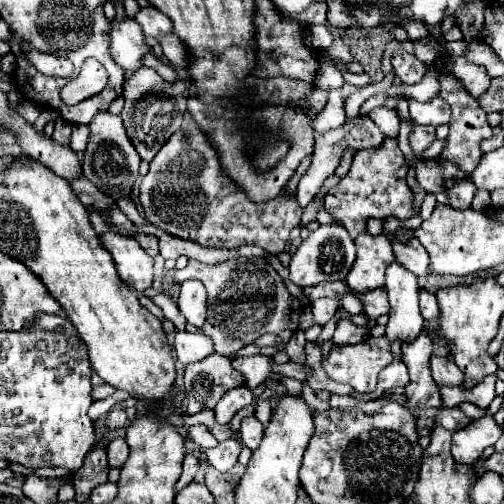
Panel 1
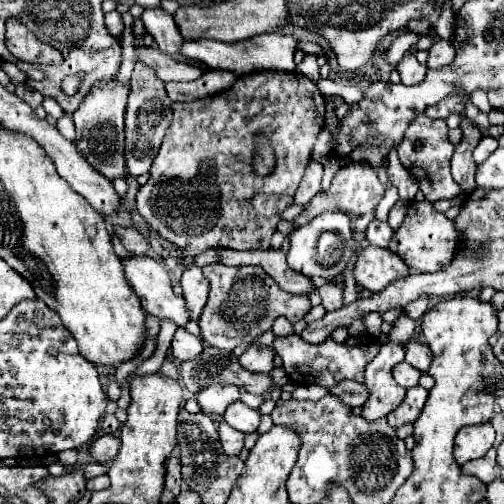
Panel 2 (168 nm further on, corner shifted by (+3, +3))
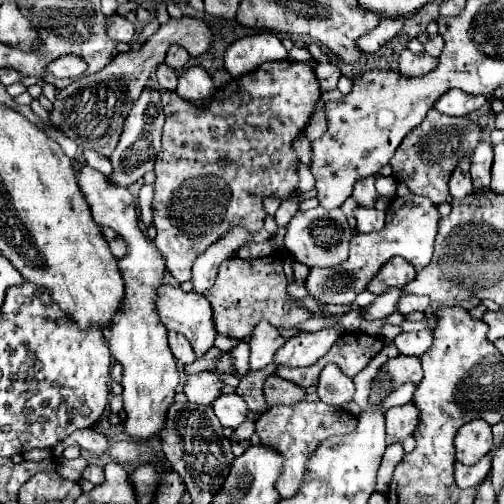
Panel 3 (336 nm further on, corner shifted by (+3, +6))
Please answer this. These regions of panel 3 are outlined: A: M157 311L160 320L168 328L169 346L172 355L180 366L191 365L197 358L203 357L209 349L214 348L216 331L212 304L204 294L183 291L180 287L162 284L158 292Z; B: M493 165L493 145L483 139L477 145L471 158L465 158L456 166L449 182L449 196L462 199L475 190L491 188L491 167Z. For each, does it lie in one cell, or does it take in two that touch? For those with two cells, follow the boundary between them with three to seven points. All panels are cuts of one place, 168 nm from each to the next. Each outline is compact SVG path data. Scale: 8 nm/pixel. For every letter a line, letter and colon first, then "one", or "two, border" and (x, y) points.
A: two, border (169, 330), (179, 332), (191, 345), (192, 351), (197, 357)
B: two, border (471, 158), (470, 180), (474, 190)

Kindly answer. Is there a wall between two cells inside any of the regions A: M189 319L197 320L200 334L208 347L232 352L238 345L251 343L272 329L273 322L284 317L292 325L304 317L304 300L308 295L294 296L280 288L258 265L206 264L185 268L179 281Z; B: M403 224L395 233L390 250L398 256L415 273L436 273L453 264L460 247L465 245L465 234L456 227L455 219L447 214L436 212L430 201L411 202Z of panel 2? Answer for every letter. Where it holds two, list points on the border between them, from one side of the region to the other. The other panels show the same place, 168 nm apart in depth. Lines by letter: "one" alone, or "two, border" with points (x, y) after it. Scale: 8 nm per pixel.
A: two, border (201, 267), (203, 277), (208, 283), (208, 295), (198, 320)
B: one

